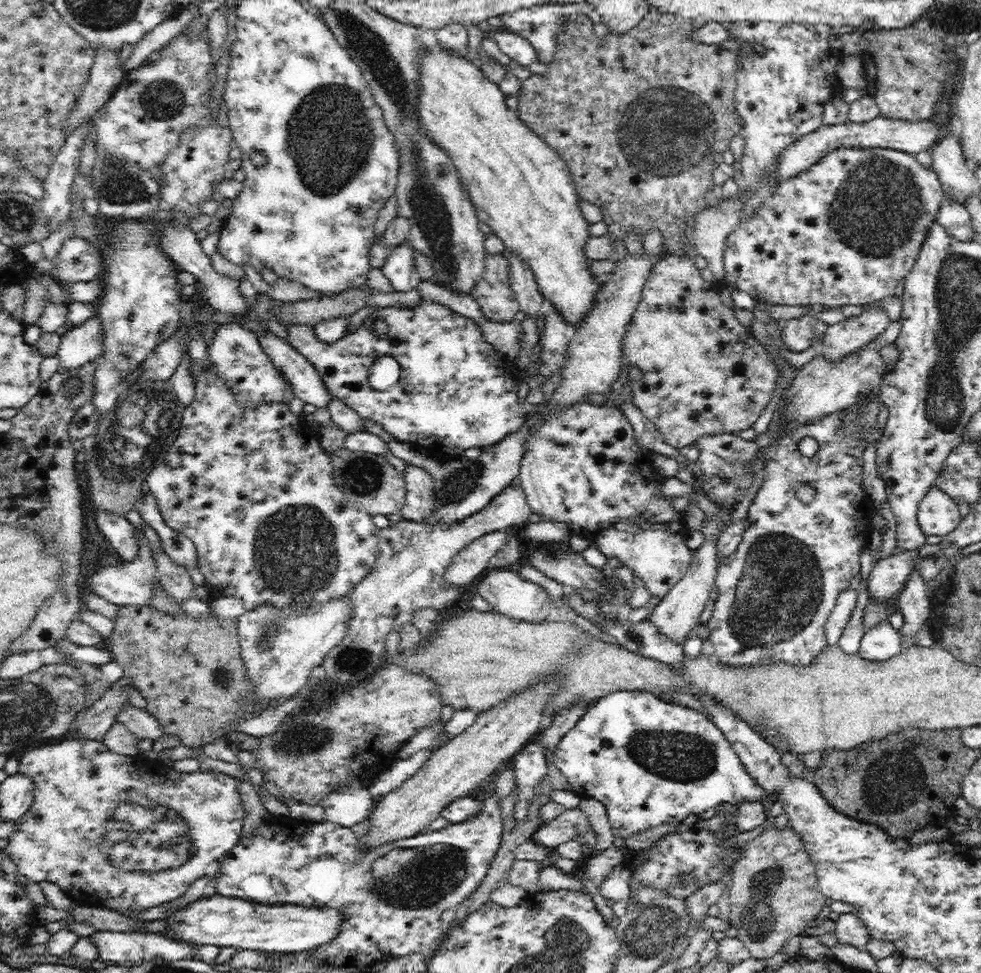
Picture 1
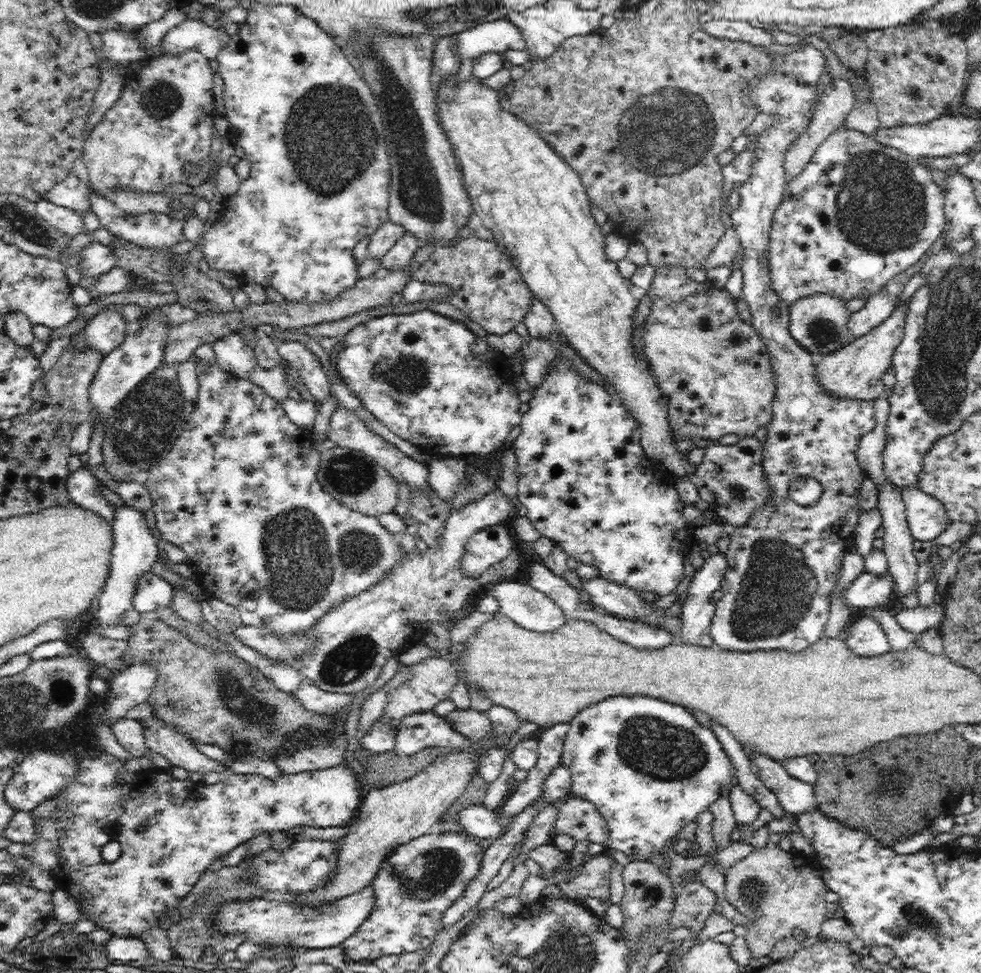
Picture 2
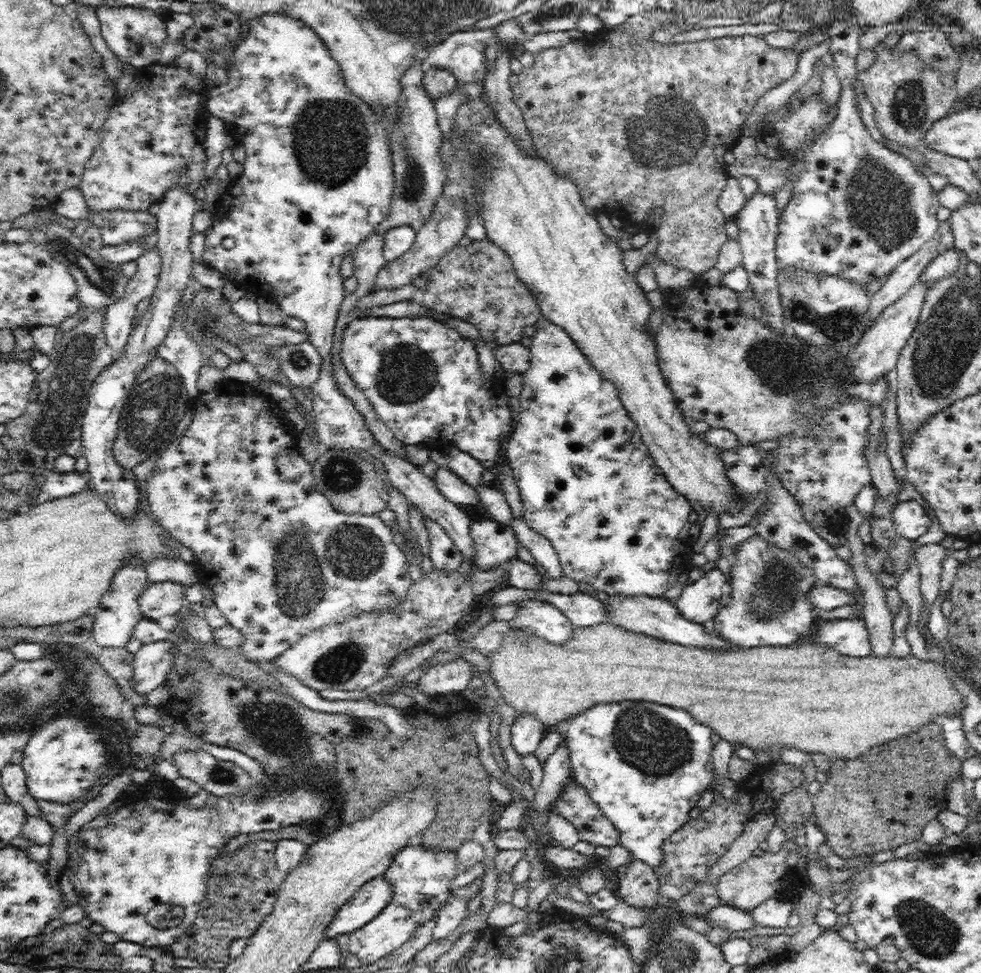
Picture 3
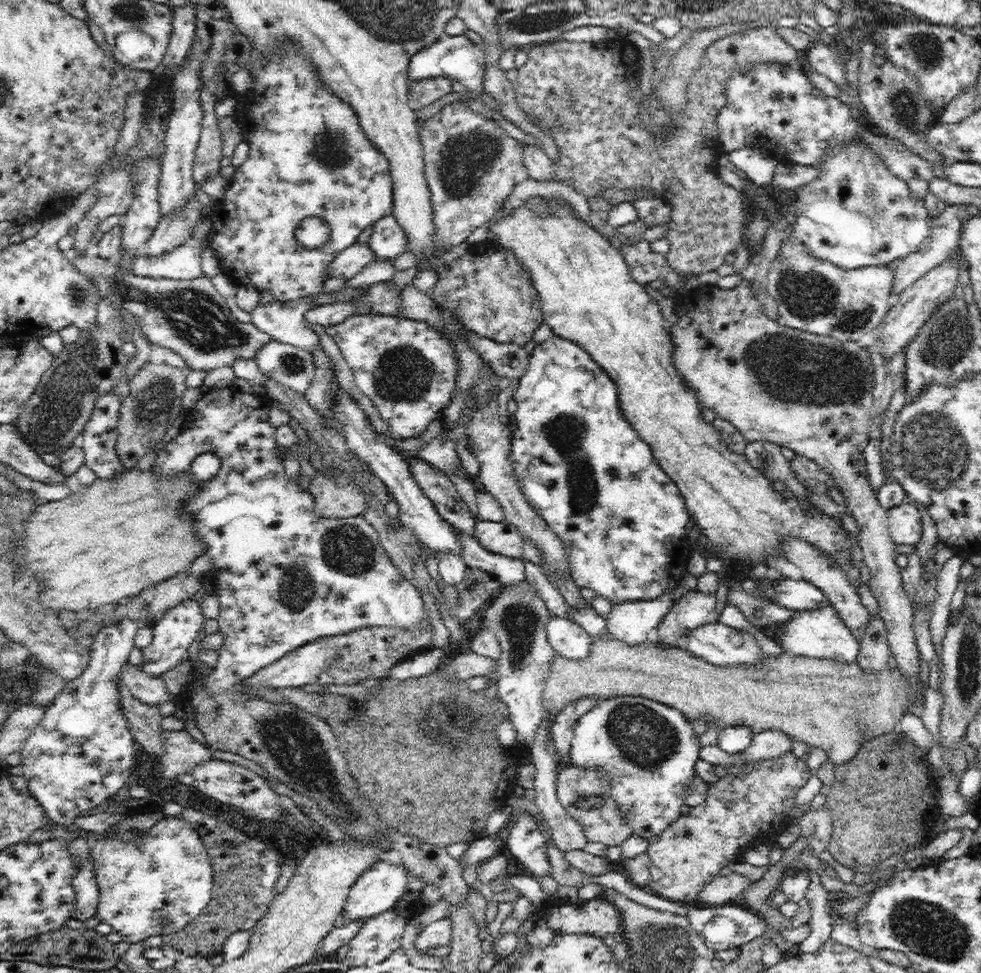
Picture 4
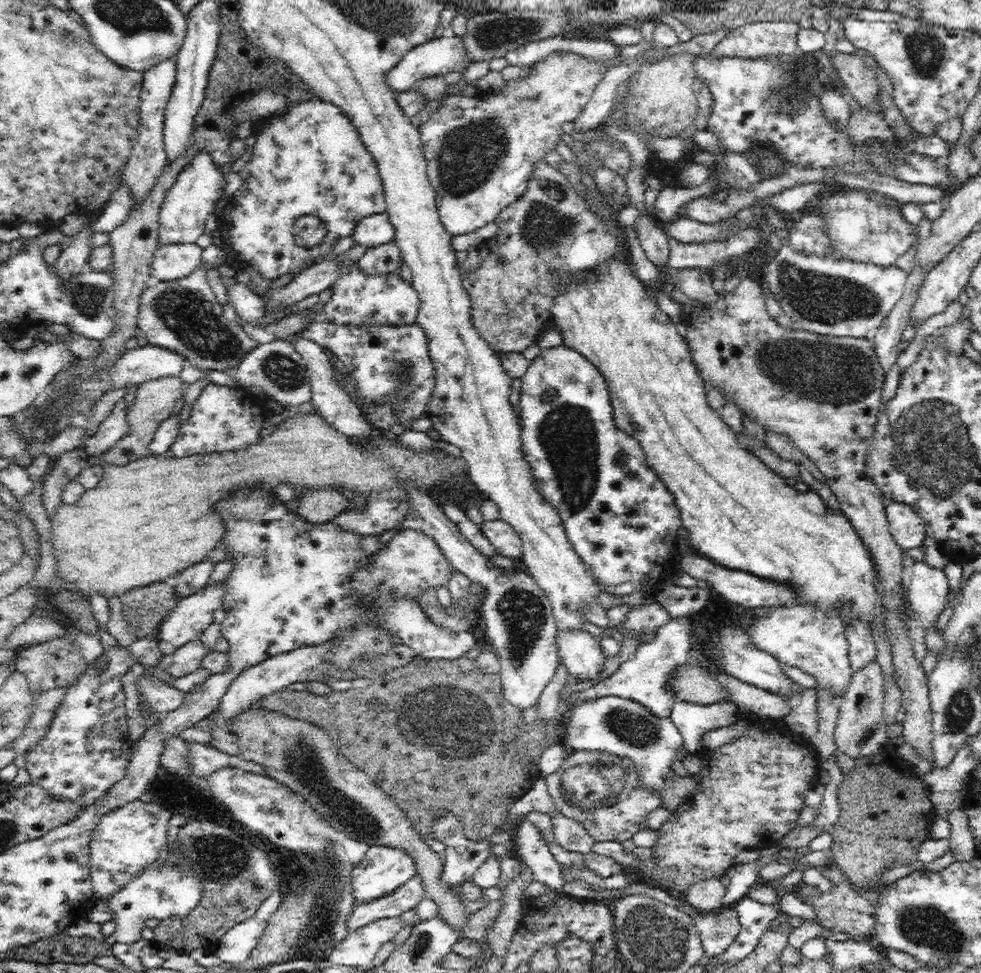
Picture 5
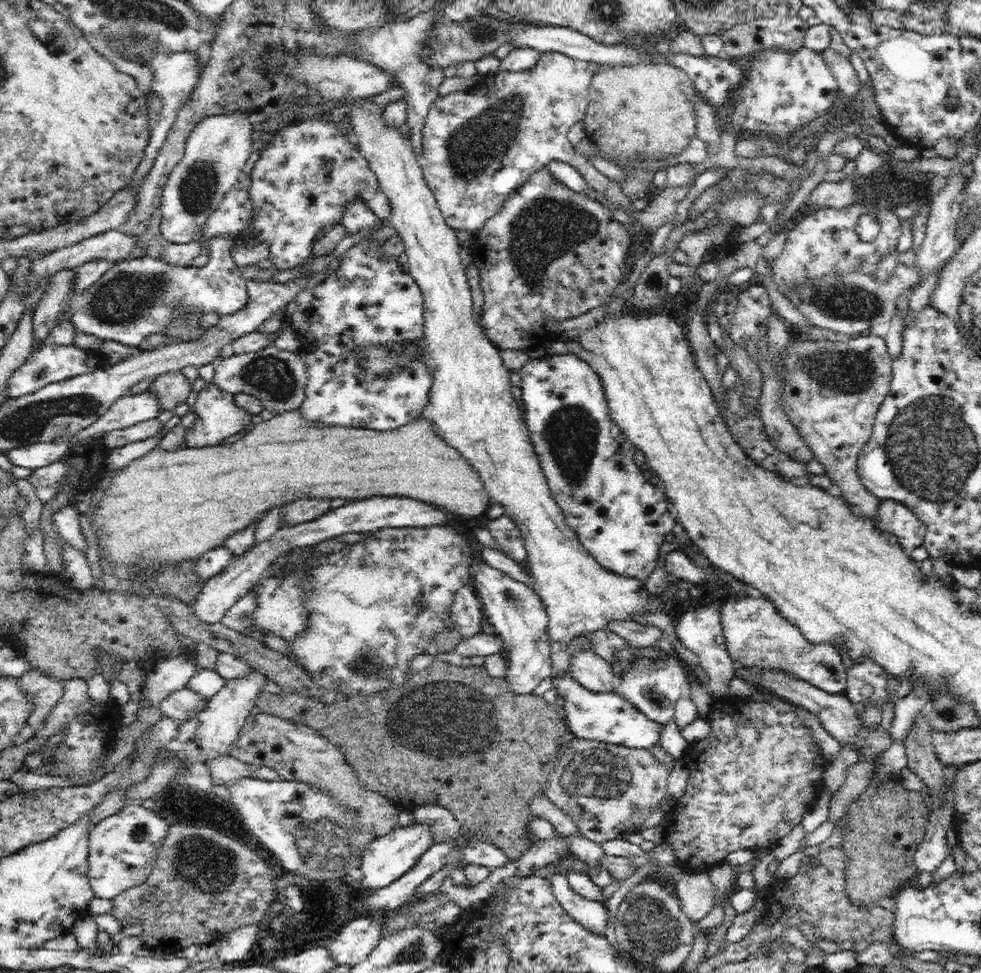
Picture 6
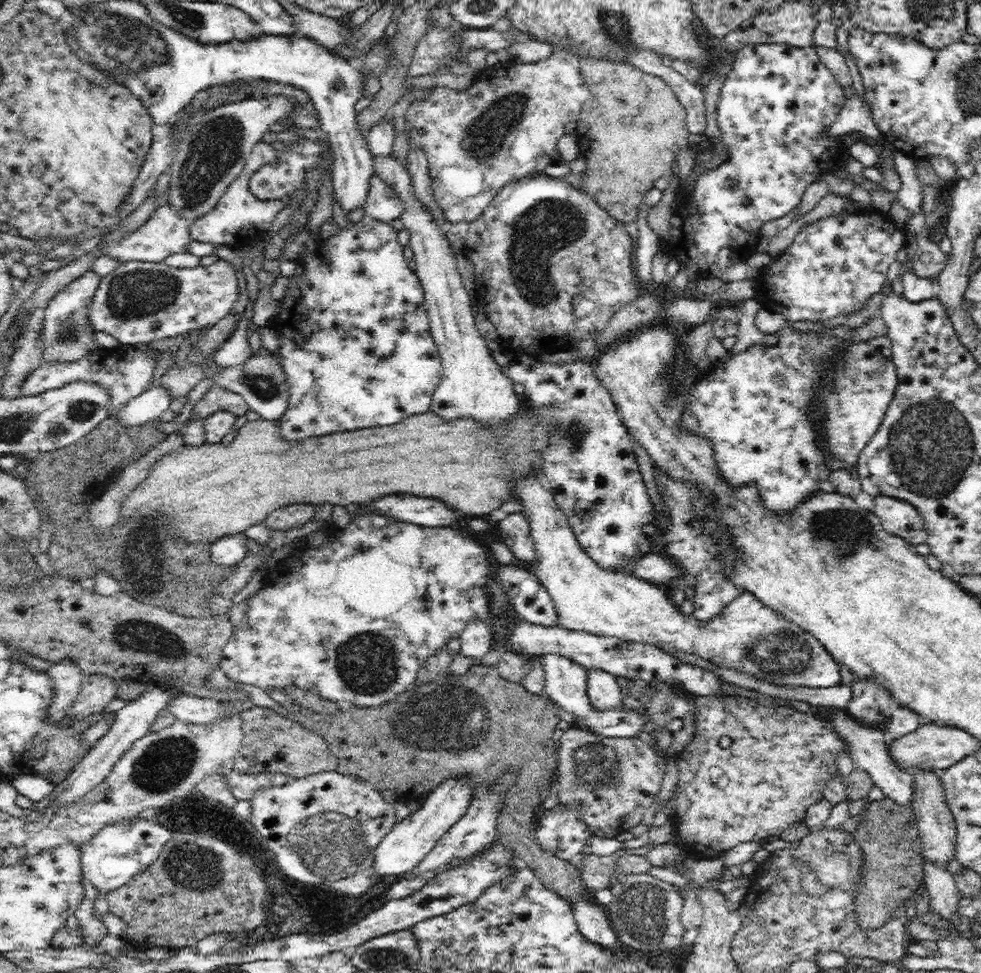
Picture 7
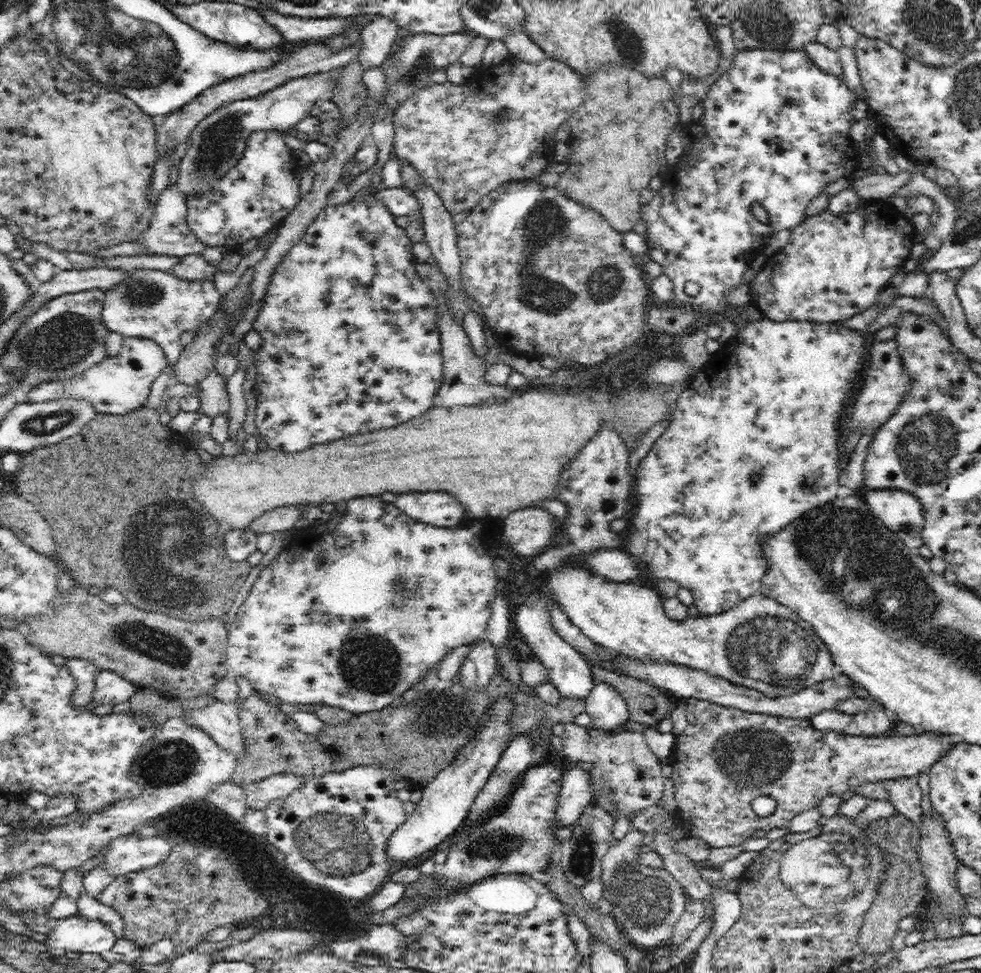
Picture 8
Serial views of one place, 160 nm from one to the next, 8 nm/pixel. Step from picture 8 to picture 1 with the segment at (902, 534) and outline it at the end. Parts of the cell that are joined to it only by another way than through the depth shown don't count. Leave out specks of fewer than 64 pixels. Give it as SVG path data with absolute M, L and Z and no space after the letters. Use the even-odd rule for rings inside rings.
M935 484L922 499L918 518L927 535L945 536L960 524L962 516L957 501Z

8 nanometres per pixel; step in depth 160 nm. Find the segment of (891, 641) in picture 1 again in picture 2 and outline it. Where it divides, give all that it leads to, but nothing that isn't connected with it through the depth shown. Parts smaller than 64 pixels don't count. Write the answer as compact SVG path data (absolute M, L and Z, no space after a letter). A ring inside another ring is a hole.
M860 615L852 625L852 630L846 644L856 655L870 658L890 652L888 635L875 616Z

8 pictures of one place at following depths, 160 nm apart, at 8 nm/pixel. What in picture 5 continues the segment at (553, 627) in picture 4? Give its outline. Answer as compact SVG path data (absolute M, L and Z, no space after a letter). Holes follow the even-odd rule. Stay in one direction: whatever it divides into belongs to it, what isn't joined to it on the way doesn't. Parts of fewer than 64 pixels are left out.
M557 628L556 645L559 660L568 673L590 677L604 662L601 645L584 628Z

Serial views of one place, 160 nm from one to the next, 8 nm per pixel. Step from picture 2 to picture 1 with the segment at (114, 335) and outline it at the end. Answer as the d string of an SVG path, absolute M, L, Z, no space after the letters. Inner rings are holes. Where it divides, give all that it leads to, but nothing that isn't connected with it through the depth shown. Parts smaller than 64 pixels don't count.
M91 317L84 324L67 327L61 332L56 354L58 374L63 378L70 371L92 363L102 352L102 325Z

